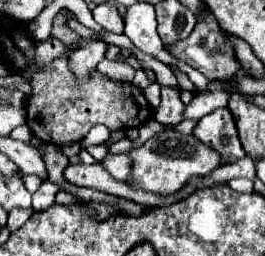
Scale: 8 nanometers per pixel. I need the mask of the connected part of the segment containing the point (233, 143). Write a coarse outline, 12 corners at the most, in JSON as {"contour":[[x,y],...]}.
{"contour":[[229,109],[201,117],[193,135],[225,157],[245,157]]}

